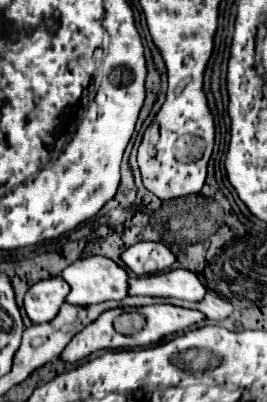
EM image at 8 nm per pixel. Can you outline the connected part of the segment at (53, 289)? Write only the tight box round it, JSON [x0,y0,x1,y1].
[23,278,69,324]

